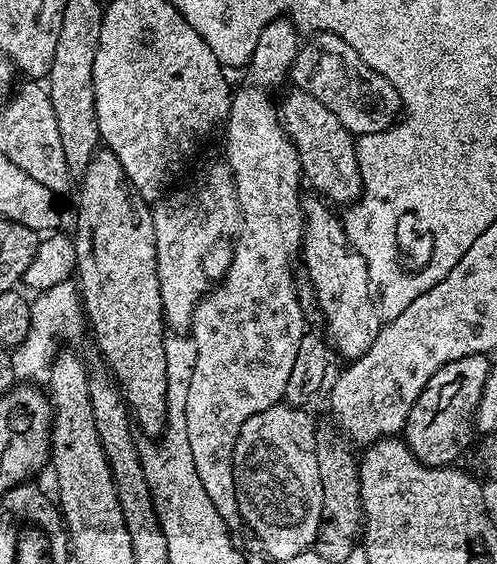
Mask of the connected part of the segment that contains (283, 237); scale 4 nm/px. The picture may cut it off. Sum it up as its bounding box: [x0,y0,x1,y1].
[185,18,305,526]

